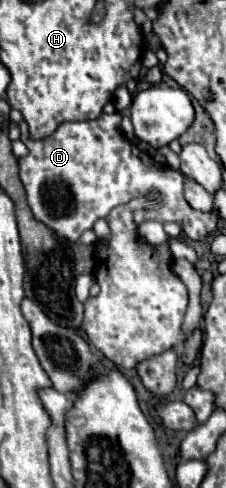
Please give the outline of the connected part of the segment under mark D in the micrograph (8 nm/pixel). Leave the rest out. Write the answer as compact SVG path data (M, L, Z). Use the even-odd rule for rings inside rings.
M102 113L98 119L92 121L66 121L62 123L52 135L44 139L30 139L28 125L22 121L22 141L30 149L30 153L20 159L20 179L26 187L28 205L38 221L48 225L56 235L78 241L80 235L92 229L94 221L106 217L116 205L124 205L134 197L148 195L150 187L146 183L146 165L140 159L141 152L135 144L124 139L122 131L118 129L122 120L120 113L106 115Z

